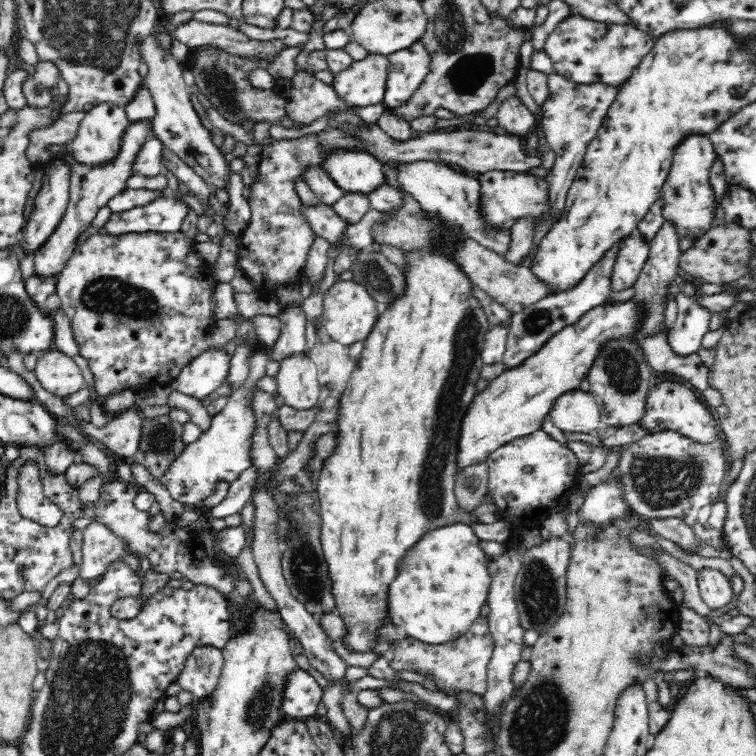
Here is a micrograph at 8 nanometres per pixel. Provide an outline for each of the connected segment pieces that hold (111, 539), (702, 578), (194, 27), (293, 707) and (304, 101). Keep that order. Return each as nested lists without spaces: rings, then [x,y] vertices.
[[[99,520],[83,529],[82,563],[80,576],[91,582],[100,578],[113,562],[122,562],[140,572],[142,556],[132,552],[125,538]]]
[[[711,568],[699,569],[698,582],[701,597],[714,611],[732,606],[736,594],[732,580],[723,572]]]
[[[194,19],[173,26],[173,32],[174,37],[190,50],[216,49],[239,56],[257,54],[263,63],[273,59],[274,55],[285,48],[283,40],[279,38],[268,42],[255,41],[230,26]]]
[[[298,669],[292,673],[284,693],[283,709],[291,720],[308,720],[317,717],[324,689],[318,679]]]
[[[299,70],[290,84],[285,114],[298,123],[310,123],[328,112],[358,110],[359,106],[341,98],[333,85],[326,85],[304,70]]]

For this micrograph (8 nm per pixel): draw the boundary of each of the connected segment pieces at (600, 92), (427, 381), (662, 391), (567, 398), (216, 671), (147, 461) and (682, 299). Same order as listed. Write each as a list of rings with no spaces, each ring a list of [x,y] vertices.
[[[554,72],[547,74],[548,92],[540,106],[540,122],[543,124],[545,138],[557,154],[554,167],[546,178],[551,187],[553,210],[565,208],[569,188],[577,175],[578,167],[585,156],[588,142],[596,136],[606,110],[614,100],[617,89],[606,84],[576,84]]]
[[[406,253],[409,258],[410,268],[405,272],[408,280],[408,292],[393,307],[382,309],[375,327],[365,339],[363,351],[361,352],[360,368],[355,368],[345,392],[342,394],[337,427],[340,430],[340,444],[338,450],[323,464],[321,475],[317,484],[318,496],[320,498],[319,520],[321,523],[321,534],[319,535],[326,563],[326,575],[328,575],[328,587],[332,595],[332,603],[336,607],[338,616],[344,623],[344,632],[341,637],[342,644],[348,652],[366,654],[372,652],[374,646],[382,638],[381,632],[384,625],[391,622],[391,608],[389,605],[389,590],[392,582],[398,576],[398,568],[402,564],[406,552],[418,544],[427,532],[442,528],[451,524],[464,522],[466,524],[482,524],[479,516],[468,512],[458,505],[455,494],[455,476],[459,466],[459,442],[462,432],[464,418],[468,414],[478,391],[478,379],[485,365],[481,356],[484,346],[486,332],[490,326],[487,314],[480,303],[470,295],[470,281],[464,277],[464,273],[454,267],[450,259],[446,259],[440,253]]]
[[[666,380],[656,384],[654,390],[648,394],[647,411],[641,421],[642,425],[650,433],[674,430],[694,440],[710,440],[717,432],[718,420],[714,420],[706,402],[702,402],[702,398],[696,392],[698,390],[692,390],[692,387],[688,388],[687,384],[680,384],[680,382]]]
[[[568,392],[556,400],[549,412],[550,422],[563,432],[590,434],[601,427],[598,404],[589,392]]]
[[[216,646],[196,648],[177,682],[196,698],[206,699],[218,684],[224,661],[223,650]]]
[[[168,415],[154,420],[144,419],[142,442],[134,462],[141,462],[154,476],[164,476],[172,459],[180,454],[183,447],[181,430],[182,426],[178,422],[171,422]]]
[[[678,292],[674,296],[676,303],[676,320],[669,330],[669,343],[673,351],[680,355],[697,352],[702,344],[704,334],[710,329],[712,311],[692,297]]]

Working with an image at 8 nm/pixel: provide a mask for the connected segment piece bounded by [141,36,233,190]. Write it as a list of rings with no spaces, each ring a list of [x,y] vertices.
[[[148,37],[141,48],[143,60],[147,62],[149,71],[145,82],[151,90],[155,102],[155,115],[153,116],[154,133],[174,154],[192,168],[202,180],[206,181],[212,189],[226,190],[230,188],[230,177],[233,173],[232,164],[228,164],[222,146],[214,139],[212,129],[206,128],[202,118],[198,116],[196,108],[190,99],[190,86],[183,75],[183,64],[176,58],[162,57],[160,47],[156,47],[154,37]]]

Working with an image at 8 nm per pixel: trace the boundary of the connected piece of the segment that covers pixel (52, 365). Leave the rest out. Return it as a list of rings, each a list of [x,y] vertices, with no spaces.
[[[58,350],[42,352],[33,370],[46,391],[65,398],[88,387],[82,371],[72,357]]]

